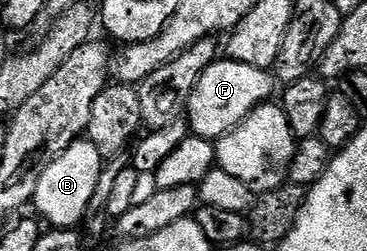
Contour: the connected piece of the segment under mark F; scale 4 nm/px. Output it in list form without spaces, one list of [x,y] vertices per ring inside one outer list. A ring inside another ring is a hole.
[[[230,57],[211,63],[209,69],[201,73],[187,102],[185,118],[190,134],[217,141],[225,133],[229,133],[251,110],[272,98],[271,90],[274,89],[276,80],[273,75],[271,80],[271,75],[270,70],[245,65]]]

